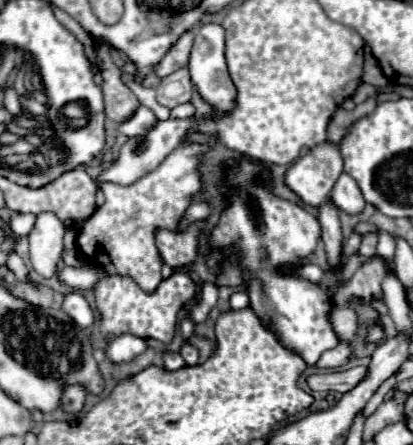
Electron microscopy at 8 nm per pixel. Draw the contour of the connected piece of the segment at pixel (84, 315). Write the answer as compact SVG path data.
M71 291L65 295L61 309L79 325L79 327L89 327L95 321L95 315L87 303L87 299L79 291Z

